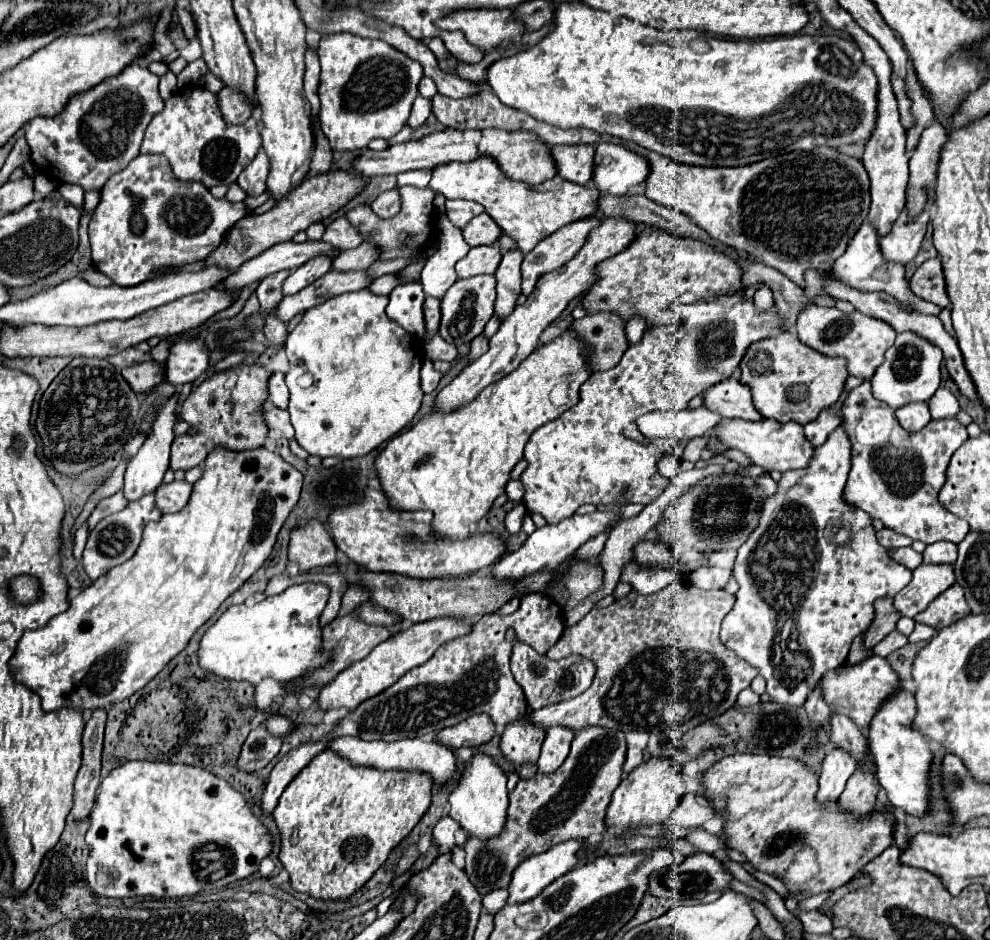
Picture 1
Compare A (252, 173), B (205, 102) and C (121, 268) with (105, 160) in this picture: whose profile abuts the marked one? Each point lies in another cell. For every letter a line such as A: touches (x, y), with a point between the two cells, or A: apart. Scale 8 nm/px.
A: apart
B: touches (148, 125)
C: touches (119, 171)

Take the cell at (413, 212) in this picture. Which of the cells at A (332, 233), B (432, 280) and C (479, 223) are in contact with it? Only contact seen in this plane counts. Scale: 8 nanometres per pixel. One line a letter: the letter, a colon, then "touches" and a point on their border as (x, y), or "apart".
A: touches (355, 226)
B: touches (435, 225)
C: apart

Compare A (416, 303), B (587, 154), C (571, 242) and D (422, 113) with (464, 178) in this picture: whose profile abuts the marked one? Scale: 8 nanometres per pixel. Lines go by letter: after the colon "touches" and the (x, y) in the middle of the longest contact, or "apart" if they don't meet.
A: apart
B: touches (573, 181)
C: touches (556, 231)
D: apart

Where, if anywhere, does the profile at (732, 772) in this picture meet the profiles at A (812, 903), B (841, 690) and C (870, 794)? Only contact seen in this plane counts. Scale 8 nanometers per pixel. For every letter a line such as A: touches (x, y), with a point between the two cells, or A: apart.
A: touches (814, 894)
B: apart
C: touches (852, 812)

